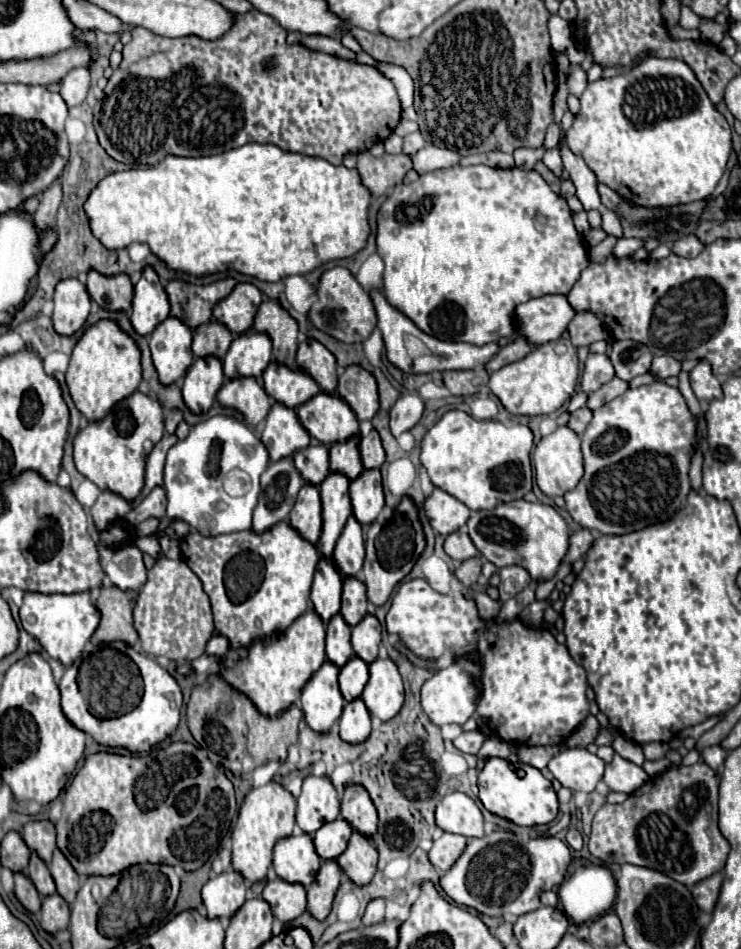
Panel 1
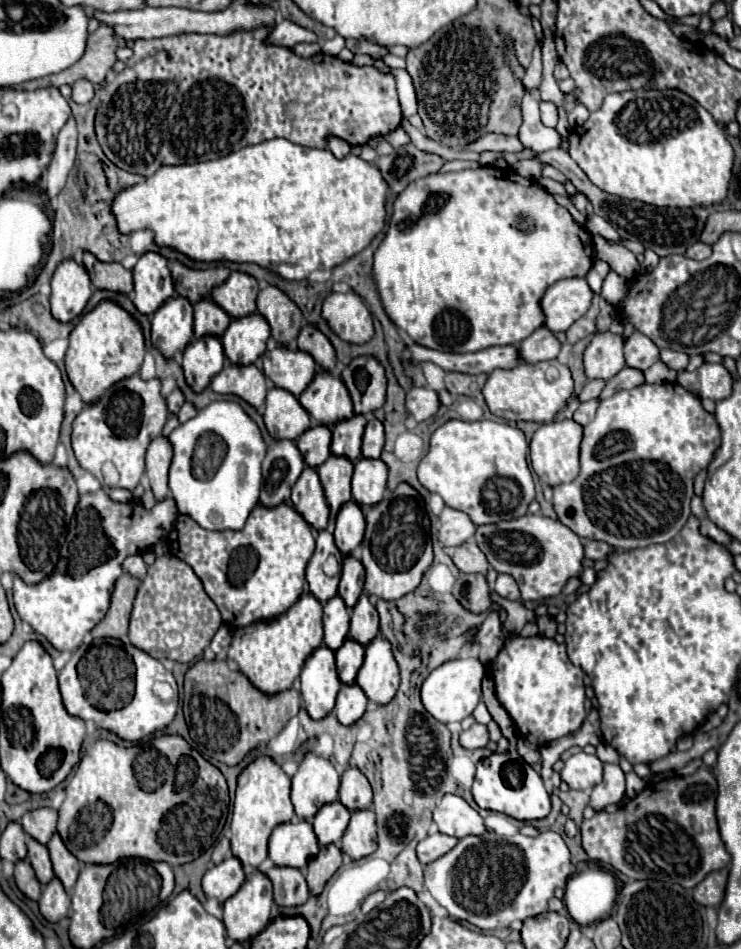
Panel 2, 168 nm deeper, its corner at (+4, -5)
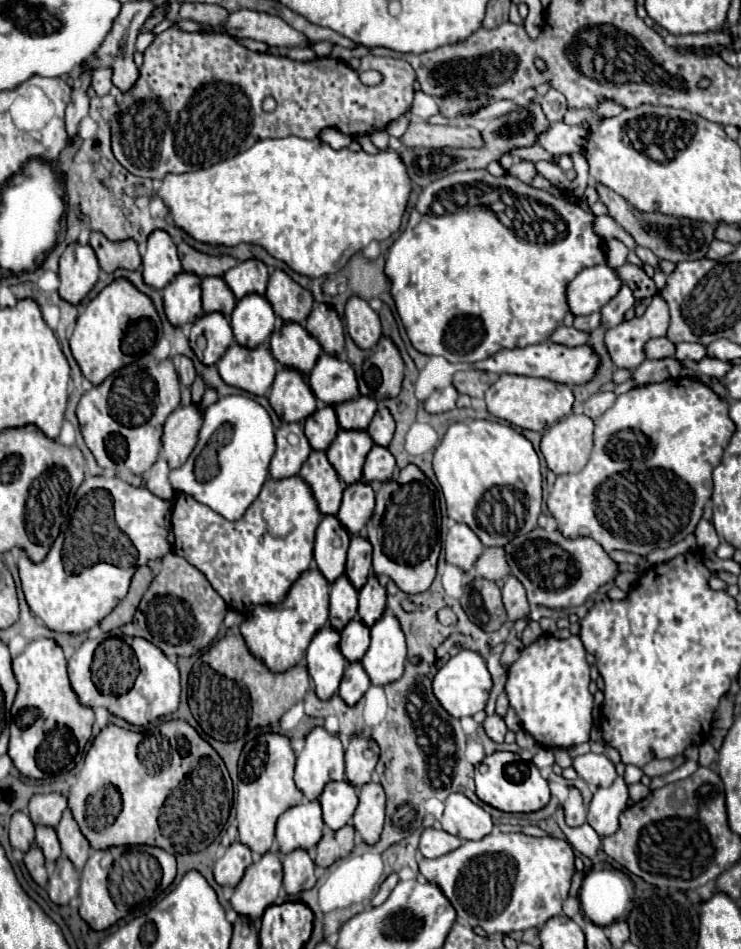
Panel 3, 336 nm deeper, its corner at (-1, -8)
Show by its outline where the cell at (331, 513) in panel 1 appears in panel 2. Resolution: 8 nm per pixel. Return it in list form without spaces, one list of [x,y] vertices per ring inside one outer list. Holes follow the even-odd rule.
[[[330,454],[326,462],[318,466],[318,476],[322,478],[322,486],[326,490],[326,500],[332,508],[332,520],[338,514],[338,506],[342,502],[348,502],[350,496],[350,480],[352,480],[354,462],[346,456],[334,456]]]

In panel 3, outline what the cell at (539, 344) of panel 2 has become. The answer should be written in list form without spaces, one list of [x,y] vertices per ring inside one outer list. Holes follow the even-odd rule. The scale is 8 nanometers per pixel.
[[[559,325],[553,335],[549,337],[551,343],[559,343],[559,345],[567,345],[567,347],[579,347],[579,345],[585,345],[589,341],[589,335],[587,333],[581,333],[577,331],[575,327],[565,327],[565,325]]]

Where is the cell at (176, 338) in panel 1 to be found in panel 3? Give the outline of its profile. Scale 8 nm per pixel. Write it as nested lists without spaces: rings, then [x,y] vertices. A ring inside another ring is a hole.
[[[179,273],[163,289],[163,309],[173,327],[183,327],[201,317],[201,279],[193,273]]]

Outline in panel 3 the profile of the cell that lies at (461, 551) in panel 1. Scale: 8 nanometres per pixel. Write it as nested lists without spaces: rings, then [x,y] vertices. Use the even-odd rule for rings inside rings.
[[[485,547],[481,557],[475,561],[475,573],[483,579],[499,581],[509,575],[509,565],[505,561],[505,553],[501,547]]]

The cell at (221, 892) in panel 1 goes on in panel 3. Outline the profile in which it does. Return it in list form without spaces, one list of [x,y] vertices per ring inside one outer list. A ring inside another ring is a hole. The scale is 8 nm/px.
[[[233,843],[227,847],[225,855],[215,861],[213,875],[221,887],[237,887],[245,875],[245,869],[253,863],[249,847]]]

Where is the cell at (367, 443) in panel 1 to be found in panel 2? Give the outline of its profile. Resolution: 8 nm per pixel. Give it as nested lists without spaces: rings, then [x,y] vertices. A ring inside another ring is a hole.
[[[370,416],[362,436],[362,454],[366,458],[380,458],[382,448],[384,448],[384,426],[378,418]]]

